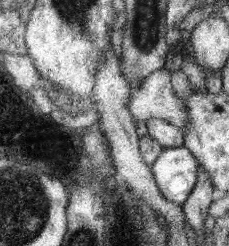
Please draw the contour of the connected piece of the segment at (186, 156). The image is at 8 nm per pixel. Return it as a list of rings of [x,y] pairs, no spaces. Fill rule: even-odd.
[[[185,146],[163,149],[150,167],[159,190],[167,200],[180,205],[189,200],[201,169],[192,151]]]

